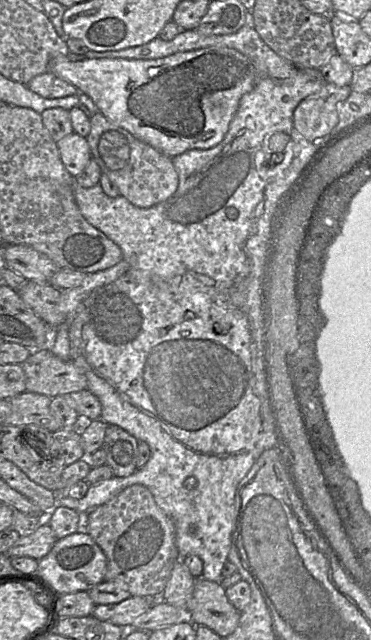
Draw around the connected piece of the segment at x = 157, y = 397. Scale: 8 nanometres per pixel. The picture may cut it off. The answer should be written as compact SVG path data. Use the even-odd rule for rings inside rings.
M246 24L243 25L234 36L224 37L224 38L217 38L217 42L213 43L211 46L214 45L222 45L229 48L233 48L238 50L239 52L246 55L253 63L255 70L256 70L256 84L254 89L246 93L242 96L238 110L233 117L229 129L225 134L224 138L215 146L208 148L208 149L190 149L187 150L177 156L172 157L173 165L178 173L178 187L175 193L170 196L165 201L162 201L152 207L149 208L140 208L133 205L130 201L128 201L125 197L119 195L115 198L111 198L106 195L101 187L100 184L96 184L90 188L84 188L76 183L75 178L73 179L73 189L75 200L77 206L83 215L83 217L95 228L103 232L109 239L115 242L122 250L123 260L118 264L114 265L111 268L108 268L103 271L98 271L95 273L88 273L86 274L83 282L81 285L71 288L71 289L60 289L61 291L61 311L63 313L63 322L67 322L68 324L68 340L70 344L70 360L74 363L74 365L86 376L87 379L87 389L93 393L100 401L102 405L102 412L100 419L107 423L108 425L117 425L118 427L122 428L123 430L127 431L130 435L136 438L138 441L146 442L150 448L150 458L147 463L140 469L137 469L132 475L127 477L116 477L113 476L110 479L104 480L101 483L92 484L89 486L89 489L86 495L80 499L74 499L69 497L67 494L58 494L58 504L63 505L65 507L71 508L80 514L87 514L91 509L100 506L117 494L119 494L125 488L139 484L146 487L150 493L152 494L155 503L157 506L174 522L176 528L176 546L179 552L179 558L186 557L187 555L197 555L203 562L203 571L202 577L204 579L214 581L220 584L221 580L225 577L222 576L221 571L224 566L224 563L228 560L228 553L231 547L231 531L232 526L235 523L235 493L236 488L239 482L247 475L249 470L251 469L252 465L259 457L259 455L270 448L276 447L278 444L278 431L276 428L275 419L273 416L273 412L271 410L268 391L266 386L266 379L265 379L265 361L264 361L264 351L265 351L265 329L266 329L266 313L265 313L265 302L264 302L264 283L265 283L265 276L267 271L267 265L269 261L270 251L272 247L272 238L273 238L273 227L275 223L275 217L277 208L280 205L281 199L285 192L290 188L292 183L296 180L301 170L304 166L308 163L311 158L312 153L320 144L324 138L316 138L313 141L309 141L304 138L294 127L294 111L298 104L305 98L308 98L312 94L320 93L326 86L327 82L323 78L322 80L317 80L314 77L309 76L305 73L304 70L296 67L290 61L286 60L285 58L278 55L275 51L273 51L259 36L258 32L255 28L248 27ZM187 477L195 477L197 480L197 484L194 489L187 490L183 483Z

